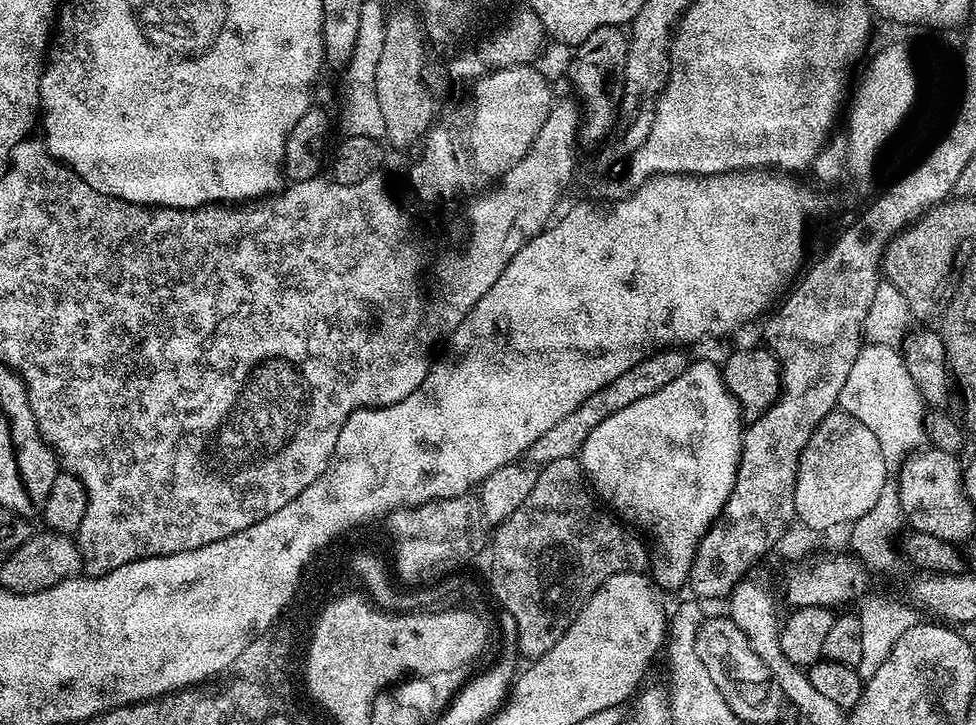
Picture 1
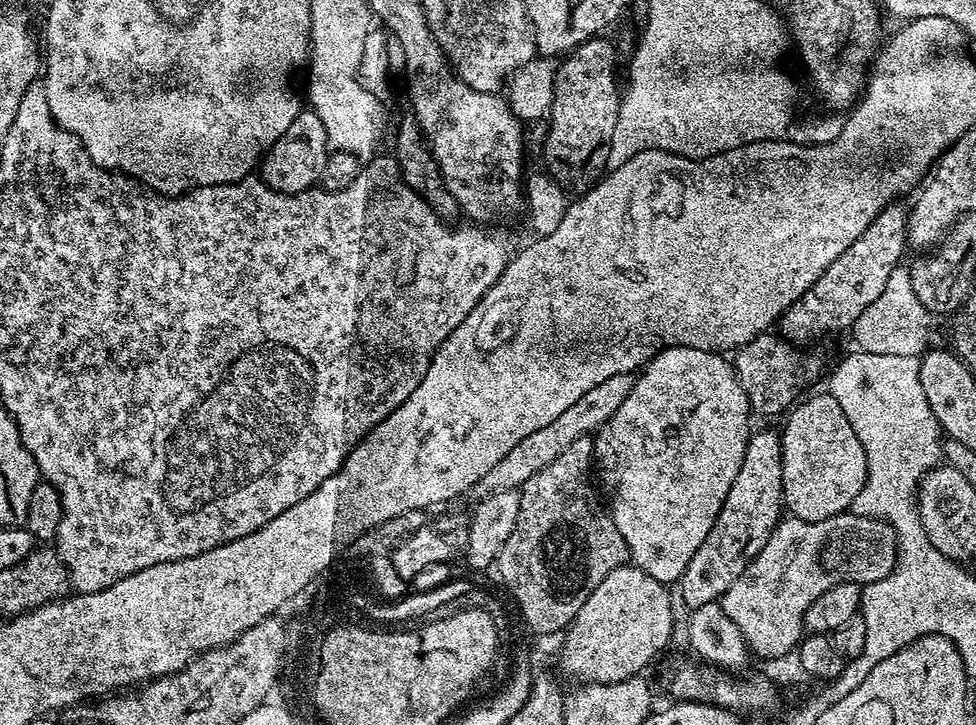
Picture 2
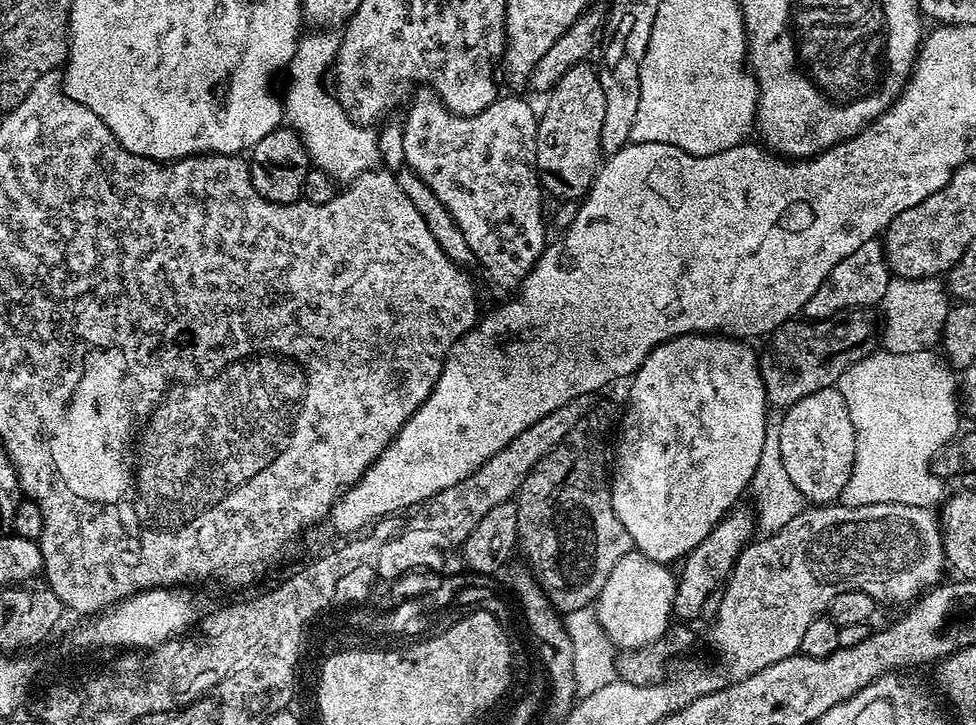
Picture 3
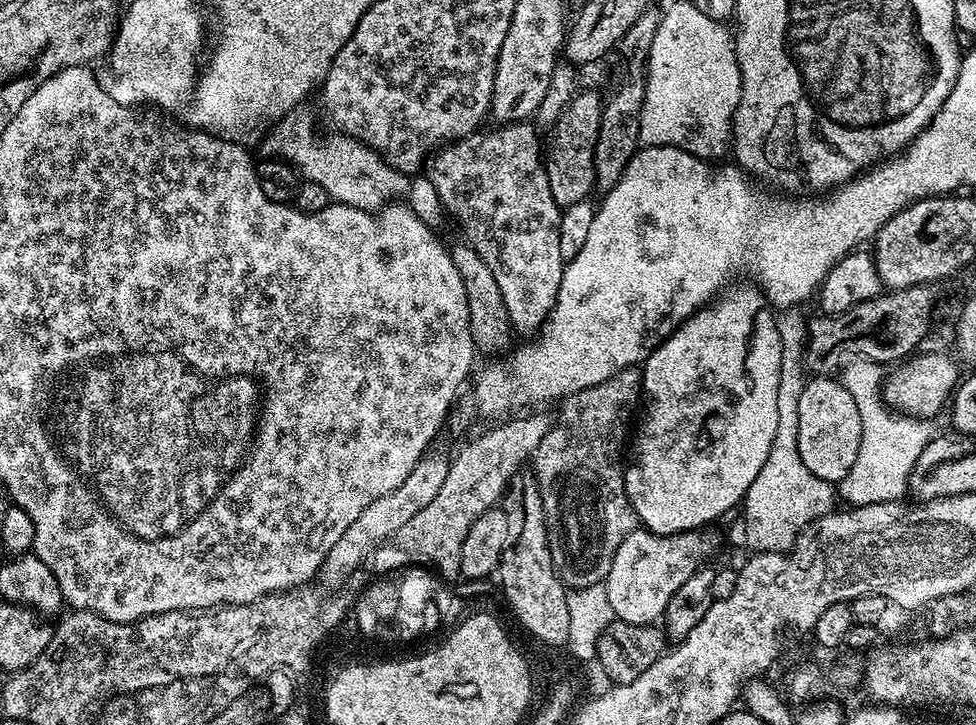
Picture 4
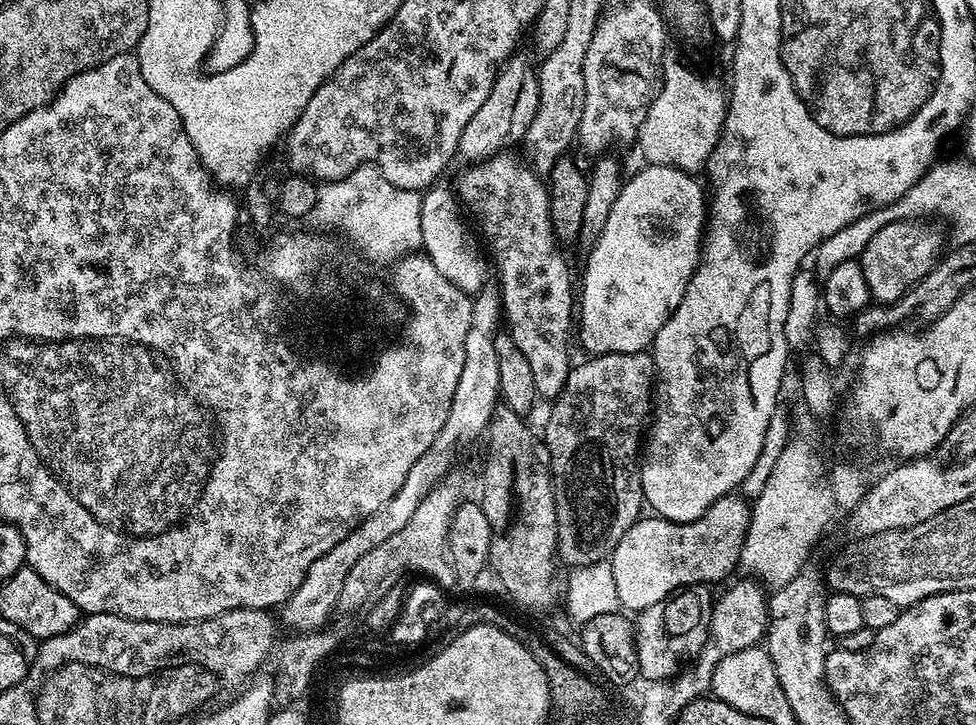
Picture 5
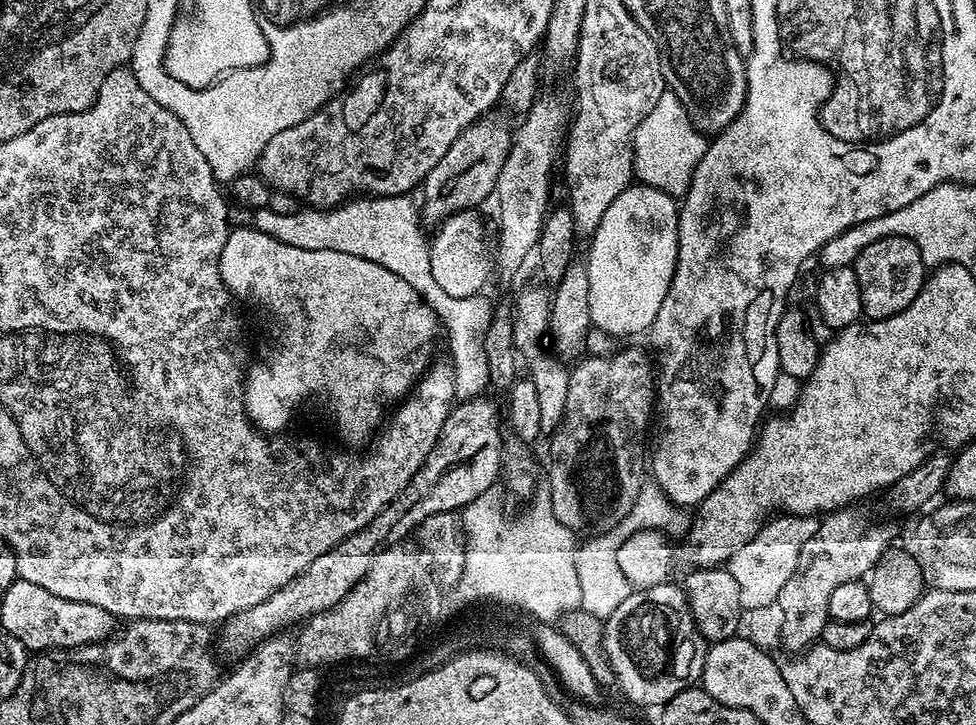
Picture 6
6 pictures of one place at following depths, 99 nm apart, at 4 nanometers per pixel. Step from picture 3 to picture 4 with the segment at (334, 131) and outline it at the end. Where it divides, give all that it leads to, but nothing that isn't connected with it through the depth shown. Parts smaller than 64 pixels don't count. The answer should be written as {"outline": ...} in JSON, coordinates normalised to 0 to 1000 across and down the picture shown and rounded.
{"outline":[[[311,148],[300,149],[280,170],[283,172],[279,182],[273,183],[266,199],[267,207],[275,214],[272,217],[286,217],[288,222],[302,229],[309,239],[310,247],[326,251],[326,257],[331,257],[343,280],[360,287],[370,287],[376,292],[389,290],[417,266],[419,244],[413,237],[407,237],[388,210],[377,204],[370,193],[351,185],[339,185],[333,193],[323,188],[320,183],[320,154]]]}

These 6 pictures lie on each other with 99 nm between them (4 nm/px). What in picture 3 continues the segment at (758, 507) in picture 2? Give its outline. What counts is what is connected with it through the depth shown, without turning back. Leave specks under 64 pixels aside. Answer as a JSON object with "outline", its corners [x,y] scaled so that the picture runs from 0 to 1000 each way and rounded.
{"outline":[[[755,698],[730,727],[725,741],[711,760],[700,768],[701,785],[695,789],[693,818],[689,832],[690,846],[698,857],[709,858],[713,848],[716,851],[720,846],[723,825],[745,801],[754,778],[756,764],[768,749],[775,732],[775,714],[772,702],[766,698],[763,701]]]}

